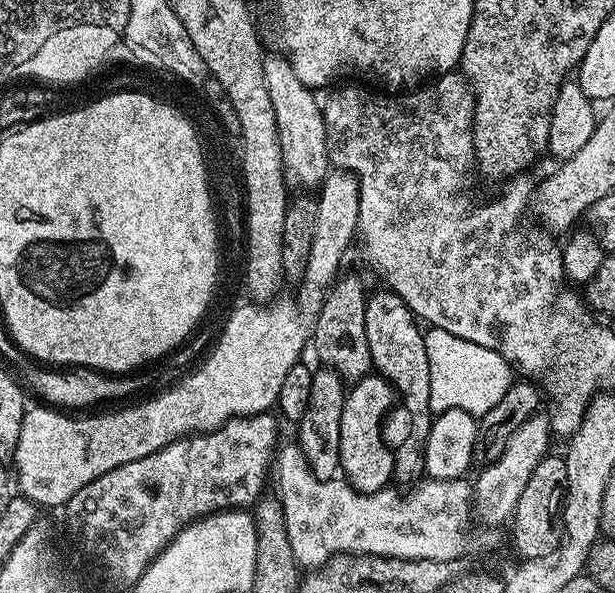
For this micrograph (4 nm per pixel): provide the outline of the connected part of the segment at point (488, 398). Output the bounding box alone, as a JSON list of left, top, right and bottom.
[423,329,513,416]

